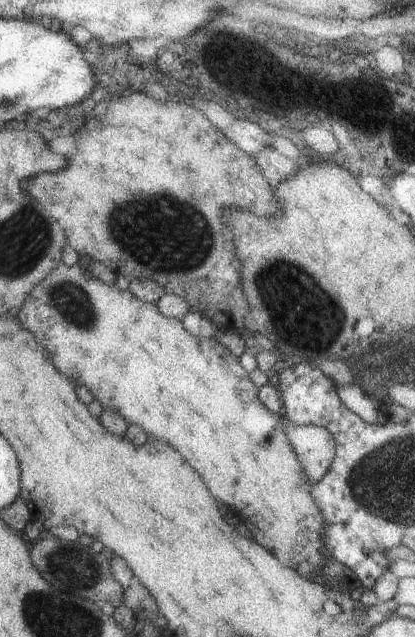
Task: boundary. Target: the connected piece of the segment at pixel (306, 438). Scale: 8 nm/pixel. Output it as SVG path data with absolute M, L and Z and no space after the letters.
M284 421L284 433L293 451L308 476L309 483L319 481L327 471L335 455L333 436L321 426L295 425Z

